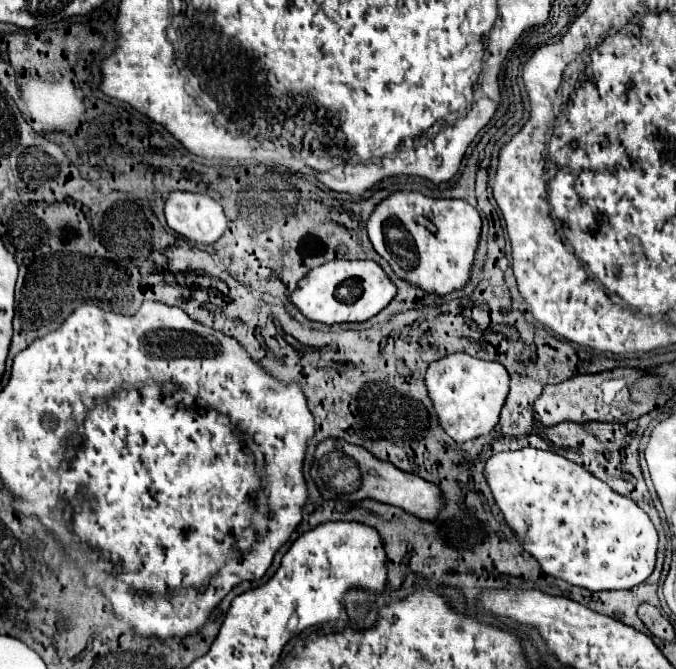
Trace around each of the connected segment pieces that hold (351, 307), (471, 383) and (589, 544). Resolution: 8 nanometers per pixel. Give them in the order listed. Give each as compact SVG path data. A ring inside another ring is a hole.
M333 260L313 268L291 294L291 302L313 322L327 326L343 322L365 322L379 314L397 294L395 284L387 278L377 262L371 260Z
M451 354L433 362L425 382L429 398L433 400L433 416L439 418L443 430L455 442L463 436L481 436L487 434L487 430L493 430L509 394L509 374L499 362L479 360L467 354Z
M523 448L519 452L503 452L489 458L485 474L493 498L497 500L499 508L505 510L507 524L513 528L519 544L537 558L547 574L573 586L599 592L633 588L647 580L653 572L659 542L653 522L635 502L613 492L583 466L573 464L553 452Z

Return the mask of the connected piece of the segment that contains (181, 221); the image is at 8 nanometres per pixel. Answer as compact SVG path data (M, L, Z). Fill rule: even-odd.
M173 192L165 204L165 218L171 230L197 244L213 244L227 230L223 208L203 194Z

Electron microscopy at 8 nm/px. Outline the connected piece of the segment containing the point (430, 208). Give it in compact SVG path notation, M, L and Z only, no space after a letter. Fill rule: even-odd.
M393 192L373 210L367 230L373 248L389 262L399 278L427 294L447 296L461 290L471 278L481 238L481 218L465 200L435 200L421 192ZM419 218L429 220L435 226L435 232L419 224Z

